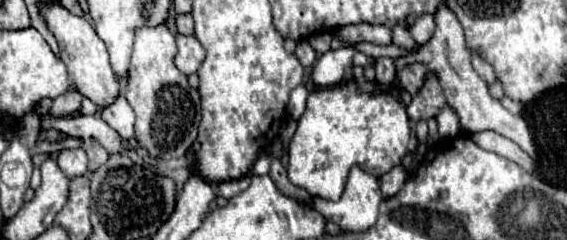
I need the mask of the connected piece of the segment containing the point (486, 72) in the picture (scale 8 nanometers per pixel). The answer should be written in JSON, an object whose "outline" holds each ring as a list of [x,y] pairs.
{"outline":[[[472,50],[472,66],[474,66],[474,70],[476,70],[488,84],[492,84],[492,82],[496,80],[496,76],[494,76],[494,68],[480,56],[478,50]]]}

